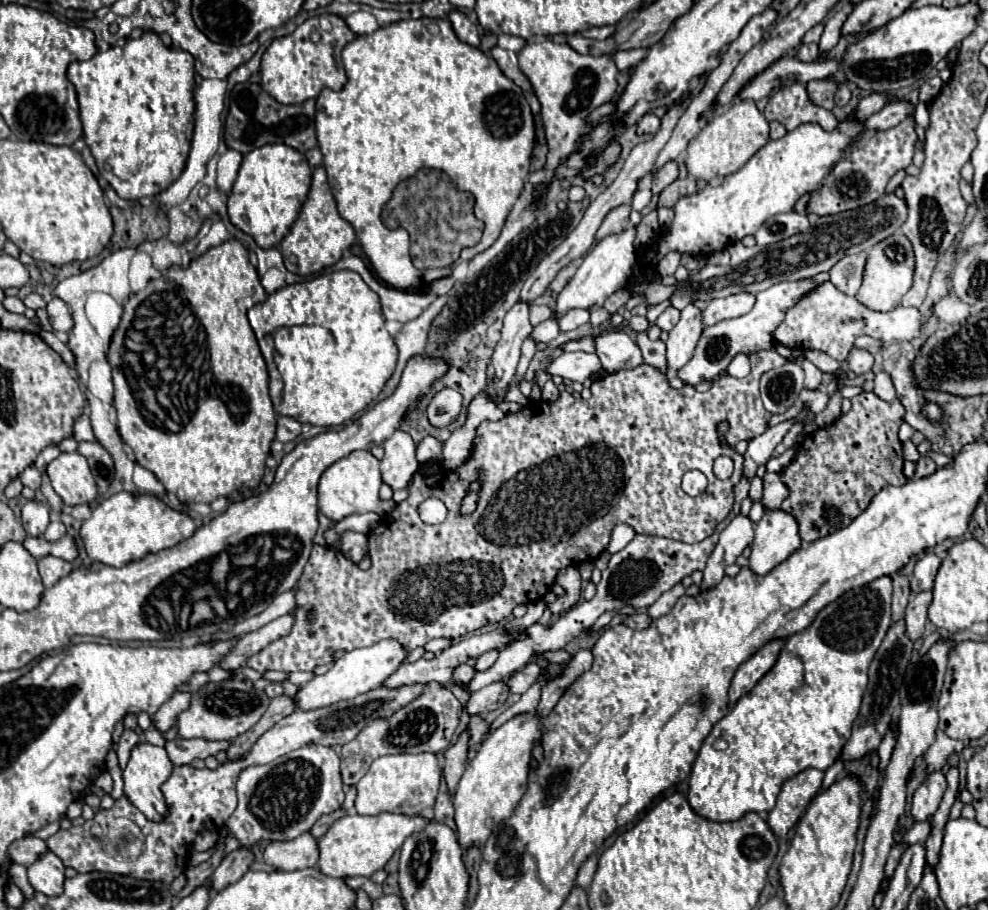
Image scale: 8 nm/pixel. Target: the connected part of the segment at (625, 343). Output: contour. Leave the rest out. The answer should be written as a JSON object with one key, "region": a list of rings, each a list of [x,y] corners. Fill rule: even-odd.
{"region":[[[607,333],[595,339],[597,357],[605,373],[617,373],[621,369],[635,369],[643,365],[643,353],[639,345],[625,333]]]}

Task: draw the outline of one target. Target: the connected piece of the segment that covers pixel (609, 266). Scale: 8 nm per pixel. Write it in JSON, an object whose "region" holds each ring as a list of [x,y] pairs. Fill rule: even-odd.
{"region":[[[629,225],[625,231],[615,233],[615,235],[607,235],[605,239],[601,239],[583,259],[583,263],[579,265],[577,273],[573,275],[573,279],[565,285],[565,289],[559,293],[557,303],[555,303],[555,315],[543,323],[539,323],[533,329],[533,341],[553,341],[559,335],[559,325],[557,319],[567,313],[569,309],[581,307],[581,309],[593,309],[593,307],[603,307],[605,299],[611,297],[615,291],[623,289],[627,283],[627,277],[631,275],[631,265],[635,265],[635,235],[637,235],[637,225]]]}

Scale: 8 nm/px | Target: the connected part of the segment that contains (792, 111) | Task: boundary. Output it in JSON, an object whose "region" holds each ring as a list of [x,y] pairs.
{"region":[[[793,83],[793,85],[777,89],[769,97],[763,113],[767,121],[779,121],[789,131],[793,131],[795,127],[803,123],[819,123],[825,131],[833,131],[839,125],[833,111],[817,107],[809,99],[805,83]]]}

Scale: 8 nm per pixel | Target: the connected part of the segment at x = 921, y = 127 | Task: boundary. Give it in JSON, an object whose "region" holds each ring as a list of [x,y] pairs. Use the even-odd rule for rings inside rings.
{"region":[[[920,102],[915,110],[914,120],[915,120],[915,131],[919,139],[925,139],[925,129],[929,125],[929,105],[924,102]]]}

